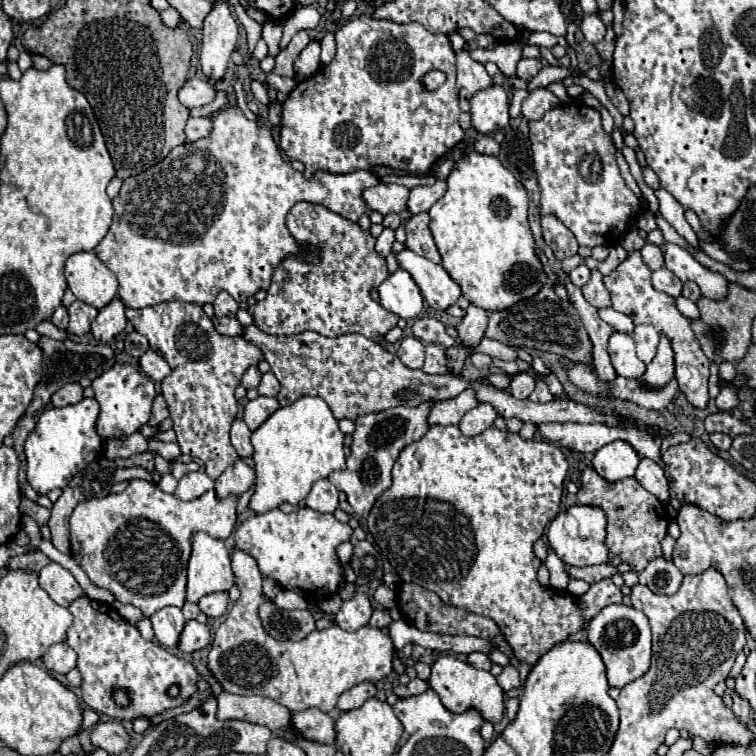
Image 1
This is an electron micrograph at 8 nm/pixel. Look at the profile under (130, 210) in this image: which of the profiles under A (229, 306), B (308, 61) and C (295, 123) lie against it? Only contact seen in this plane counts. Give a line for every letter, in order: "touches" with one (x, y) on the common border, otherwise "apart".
A: touches (228, 293)
B: apart
C: touches (334, 172)

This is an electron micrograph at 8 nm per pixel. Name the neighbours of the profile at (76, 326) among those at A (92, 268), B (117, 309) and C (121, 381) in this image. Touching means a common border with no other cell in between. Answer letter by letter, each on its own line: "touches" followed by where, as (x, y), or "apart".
A: touches (88, 304)
B: touches (92, 321)
C: apart

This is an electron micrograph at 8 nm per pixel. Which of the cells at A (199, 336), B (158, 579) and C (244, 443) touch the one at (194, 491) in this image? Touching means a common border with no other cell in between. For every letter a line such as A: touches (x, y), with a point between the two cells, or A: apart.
A: touches (209, 475)
B: touches (191, 499)
C: apart

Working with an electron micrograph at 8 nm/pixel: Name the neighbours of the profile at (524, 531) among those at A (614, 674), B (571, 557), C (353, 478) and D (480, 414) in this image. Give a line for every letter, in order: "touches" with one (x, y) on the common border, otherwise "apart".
A: touches (602, 609)
B: touches (550, 522)
C: touches (392, 468)
D: touches (473, 435)

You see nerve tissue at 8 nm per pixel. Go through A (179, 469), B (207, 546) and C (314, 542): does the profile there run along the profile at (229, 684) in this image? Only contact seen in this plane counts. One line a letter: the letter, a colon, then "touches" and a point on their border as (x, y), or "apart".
A: apart
B: touches (232, 569)
C: touches (253, 558)

